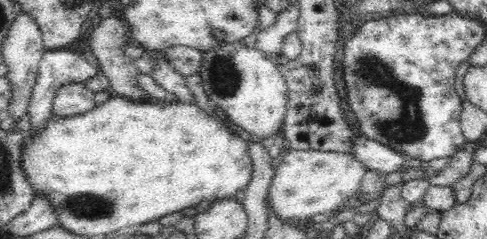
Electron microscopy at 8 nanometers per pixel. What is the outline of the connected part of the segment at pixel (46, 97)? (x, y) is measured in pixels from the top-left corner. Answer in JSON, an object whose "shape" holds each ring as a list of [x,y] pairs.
{"shape":[[[71,48],[47,50],[45,58],[42,59],[38,66],[37,82],[33,89],[33,96],[29,101],[29,117],[31,119],[30,135],[35,135],[39,129],[45,127],[45,123],[52,117],[52,101],[55,98],[56,92],[71,83],[83,83],[94,77],[96,74],[95,68],[91,66],[91,63],[87,62],[81,54],[77,54],[75,50]]]}

